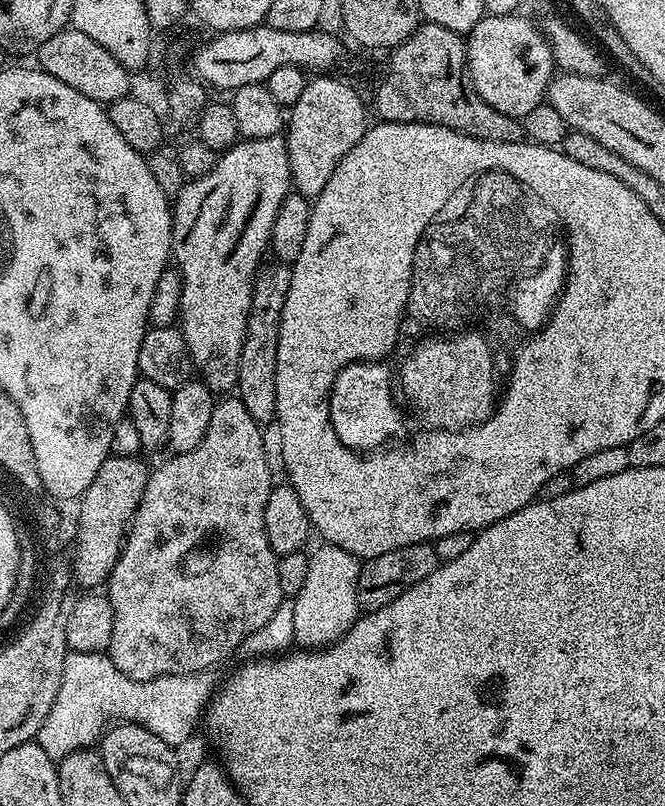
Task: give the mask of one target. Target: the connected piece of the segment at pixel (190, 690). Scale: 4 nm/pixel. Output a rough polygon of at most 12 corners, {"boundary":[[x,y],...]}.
{"boundary":[[69,651],[38,742],[53,762],[109,725],[181,746],[211,671],[126,678],[105,653]]}

